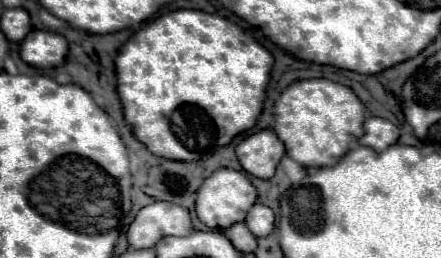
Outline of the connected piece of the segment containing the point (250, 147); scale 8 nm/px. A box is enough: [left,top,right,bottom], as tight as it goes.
[235,129,285,179]

